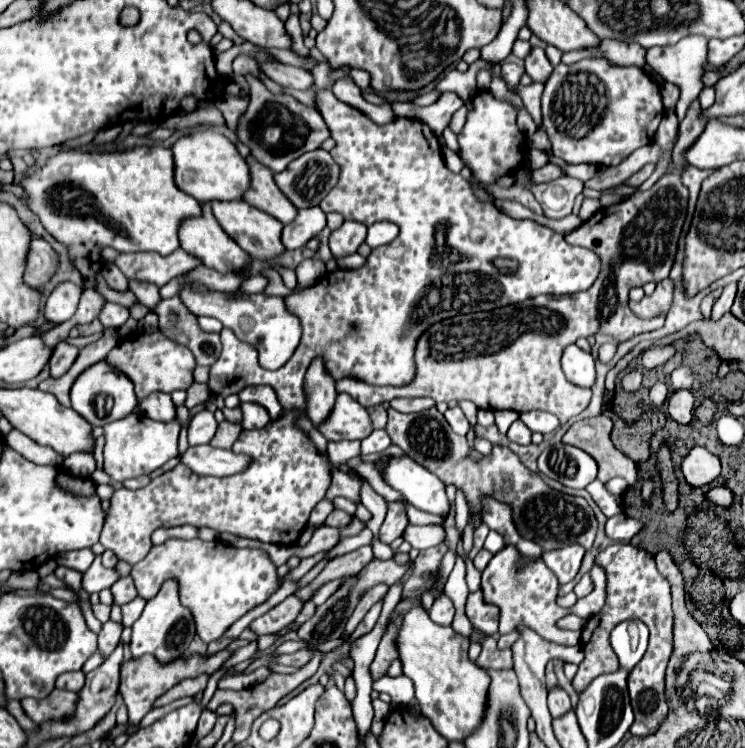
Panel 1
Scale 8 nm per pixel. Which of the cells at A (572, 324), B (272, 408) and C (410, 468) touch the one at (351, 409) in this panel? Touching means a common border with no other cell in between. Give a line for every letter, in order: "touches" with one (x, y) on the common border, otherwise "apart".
A: touches (353, 399)
B: apart
C: apart

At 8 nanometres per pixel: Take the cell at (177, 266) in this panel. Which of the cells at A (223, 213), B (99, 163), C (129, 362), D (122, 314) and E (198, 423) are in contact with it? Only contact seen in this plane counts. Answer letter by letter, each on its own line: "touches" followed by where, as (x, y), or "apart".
A: apart
B: touches (150, 251)
C: apart
D: apart
E: apart

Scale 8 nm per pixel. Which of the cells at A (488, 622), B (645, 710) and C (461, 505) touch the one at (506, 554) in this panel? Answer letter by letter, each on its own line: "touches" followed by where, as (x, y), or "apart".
A: touches (495, 605)
B: touches (604, 590)
C: apart

